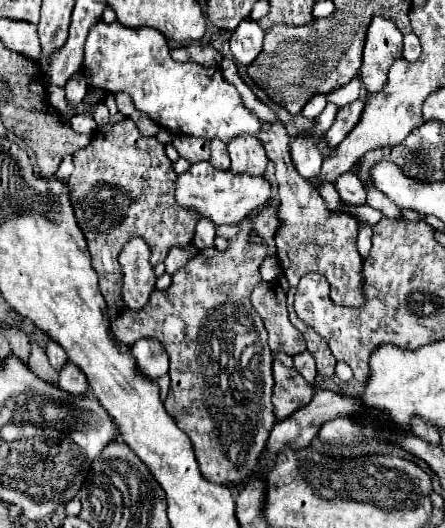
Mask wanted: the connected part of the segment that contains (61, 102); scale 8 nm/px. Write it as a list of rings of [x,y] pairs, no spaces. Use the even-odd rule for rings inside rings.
[[[49,85],[49,87],[47,87],[47,93],[49,93],[51,105],[59,111],[59,115],[61,115],[65,121],[69,121],[71,117],[75,117],[75,115],[79,115],[79,113],[85,111],[83,107],[85,107],[87,103],[79,103],[75,109],[71,107],[71,103],[69,103],[67,97],[65,97],[65,89],[63,89],[63,87],[53,87],[53,85]]]

